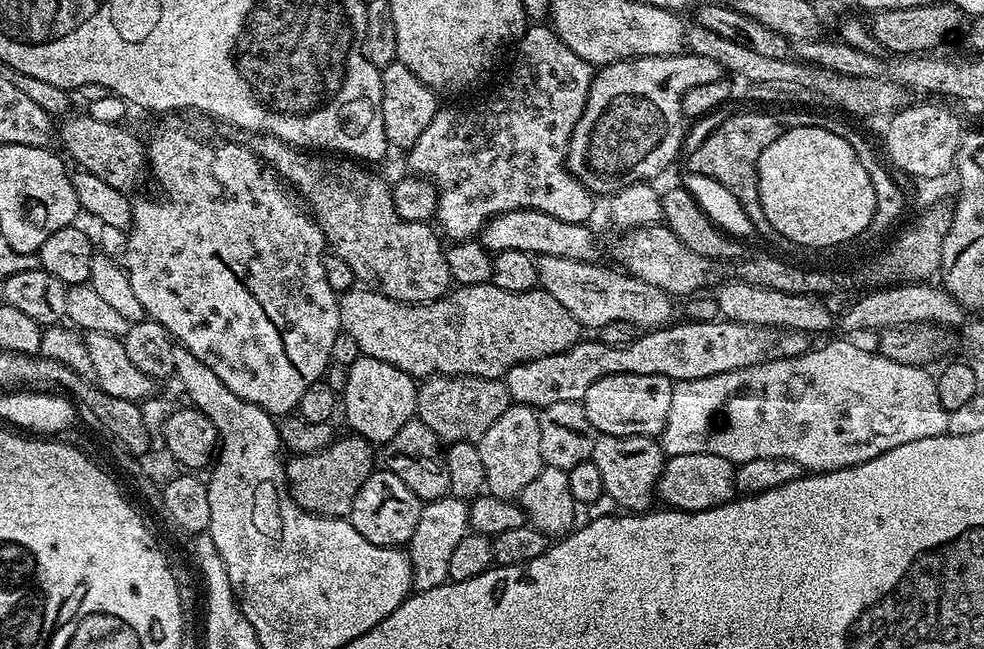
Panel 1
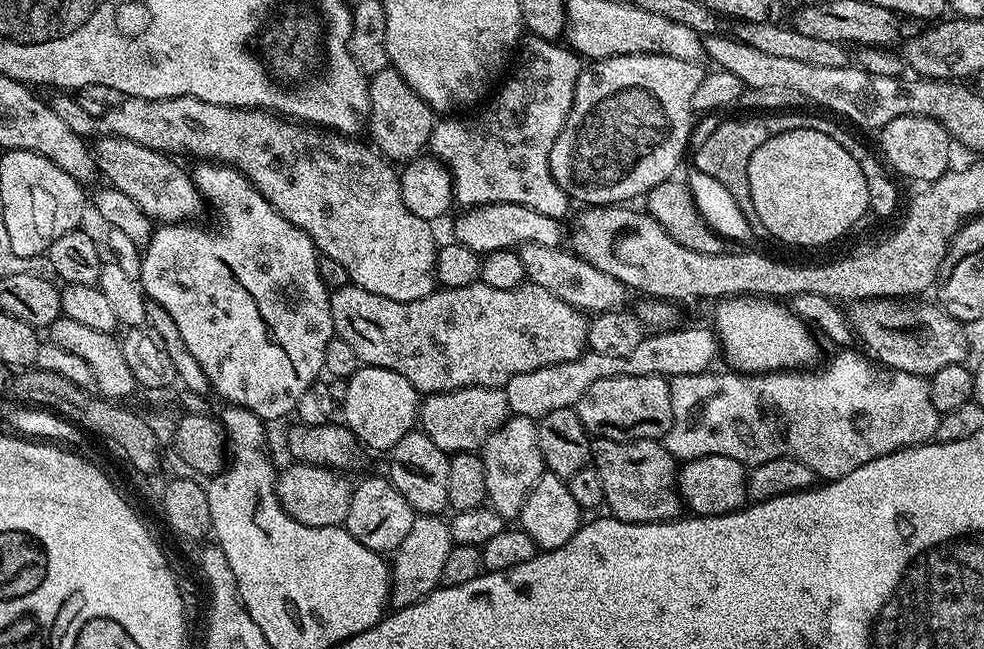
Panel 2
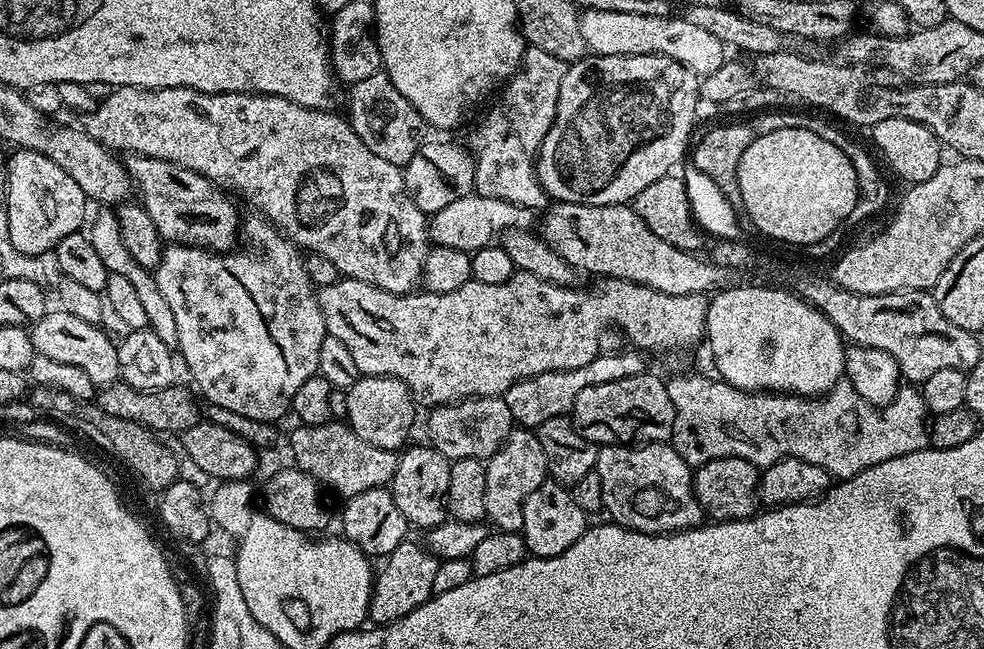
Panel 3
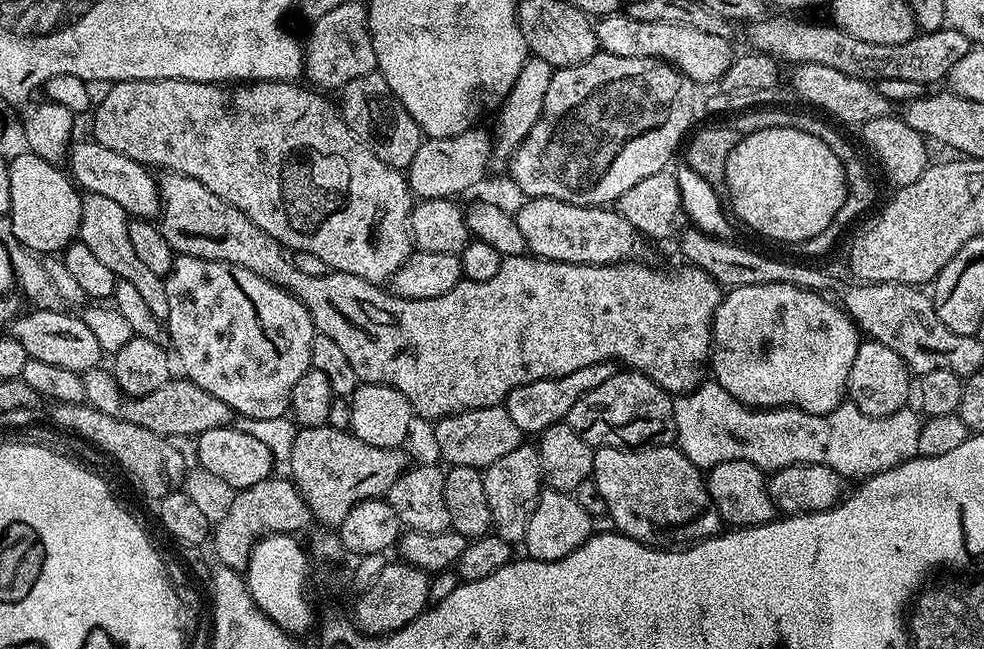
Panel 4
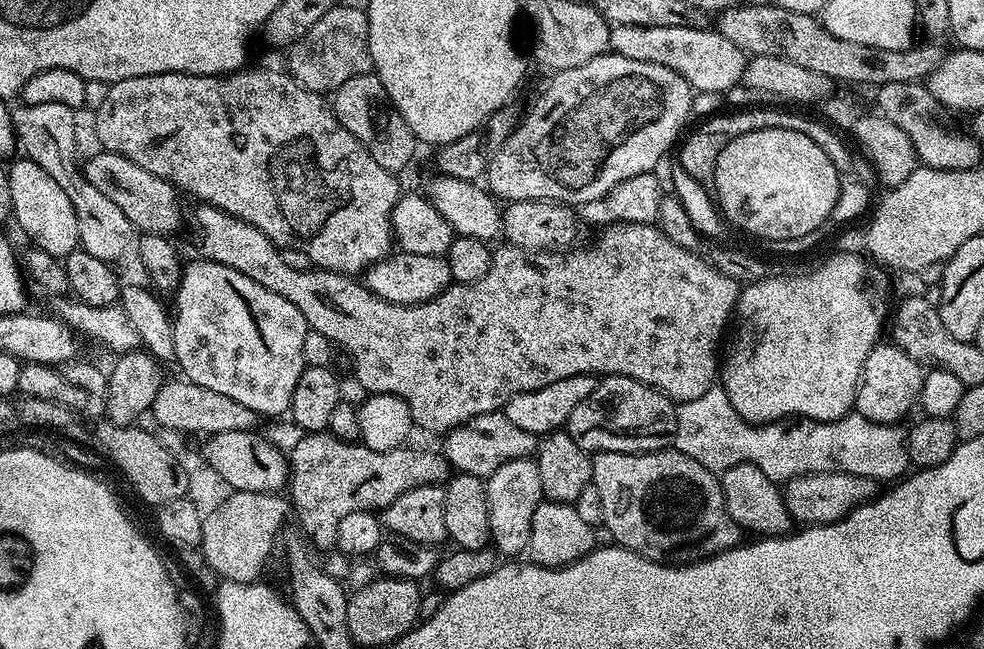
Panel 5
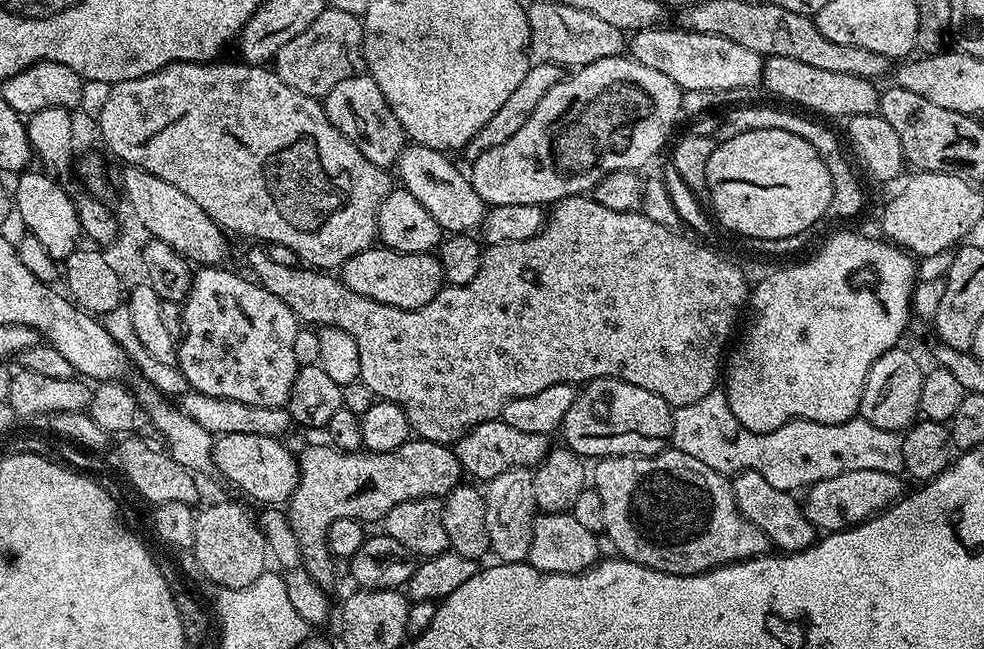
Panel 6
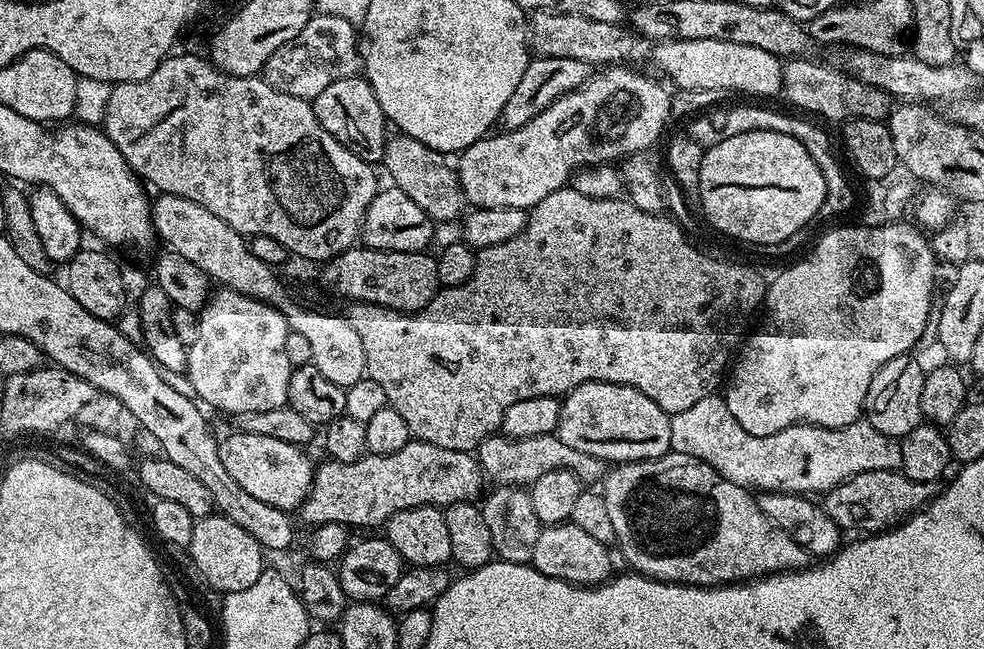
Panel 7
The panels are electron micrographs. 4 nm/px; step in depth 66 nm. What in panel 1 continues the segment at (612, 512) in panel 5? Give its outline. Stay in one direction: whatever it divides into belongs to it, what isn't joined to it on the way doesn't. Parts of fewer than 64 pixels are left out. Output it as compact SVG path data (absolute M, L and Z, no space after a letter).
M597 435L592 451L594 466L602 473L604 495L628 514L639 514L653 507L652 496L657 495L660 475L666 463L659 439L651 436Z

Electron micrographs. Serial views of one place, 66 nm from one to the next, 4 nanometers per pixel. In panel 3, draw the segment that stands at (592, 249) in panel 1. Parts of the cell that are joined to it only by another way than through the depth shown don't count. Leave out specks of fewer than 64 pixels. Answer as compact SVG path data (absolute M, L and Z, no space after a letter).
M469 194L458 198L458 202L450 202L450 206L442 206L442 210L431 213L428 220L428 238L433 245L450 246L454 250L471 254L503 237L507 228L531 229L537 220L537 213L526 206L518 206L514 202L498 198Z

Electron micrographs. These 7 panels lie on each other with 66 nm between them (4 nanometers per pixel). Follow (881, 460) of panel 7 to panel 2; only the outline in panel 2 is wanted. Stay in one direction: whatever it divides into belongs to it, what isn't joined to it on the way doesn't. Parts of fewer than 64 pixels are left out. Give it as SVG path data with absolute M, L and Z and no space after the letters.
M852 350L837 351L840 353L825 368L815 370L755 374L709 370L671 377L674 418L670 430L662 438L664 448L680 462L725 456L751 466L770 462L770 458L789 456L806 462L821 481L827 482L850 474L850 470L858 470L858 466L866 466L866 462L874 462L874 458L929 443L935 437L942 414L934 402L930 402L928 380L905 372L881 370L871 359L868 361L858 353L848 351Z

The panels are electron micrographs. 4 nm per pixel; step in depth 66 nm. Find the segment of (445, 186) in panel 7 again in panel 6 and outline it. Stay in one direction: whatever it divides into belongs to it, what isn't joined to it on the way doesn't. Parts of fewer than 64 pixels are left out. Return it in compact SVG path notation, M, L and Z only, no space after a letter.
M409 143L401 150L394 165L394 172L400 175L399 183L403 188L414 194L414 198L418 198L422 206L426 206L430 218L438 222L441 233L471 233L483 225L486 205L482 198L478 198L471 179L465 173L463 176L448 159L445 153L438 150Z

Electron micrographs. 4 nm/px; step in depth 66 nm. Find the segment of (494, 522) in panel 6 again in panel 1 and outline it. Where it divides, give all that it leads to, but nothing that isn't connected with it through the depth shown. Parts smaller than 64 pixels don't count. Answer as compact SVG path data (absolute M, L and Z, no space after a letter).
M509 403L508 409L498 417L498 422L482 434L478 441L478 447L482 454L482 466L486 466L486 488L489 493L503 500L516 500L534 478L546 466L542 458L542 430L540 429L540 418L535 408L529 408L527 404Z

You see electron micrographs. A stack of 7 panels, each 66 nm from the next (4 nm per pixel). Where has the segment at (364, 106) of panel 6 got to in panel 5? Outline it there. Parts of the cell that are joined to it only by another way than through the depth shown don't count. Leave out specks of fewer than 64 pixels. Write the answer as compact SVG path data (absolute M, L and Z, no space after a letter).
M372 72L350 78L350 82L342 82L330 100L330 107L336 113L338 122L358 138L358 142L386 171L400 174L400 171L416 156L418 141L416 136L406 126L402 114L392 107L386 90L380 79Z

